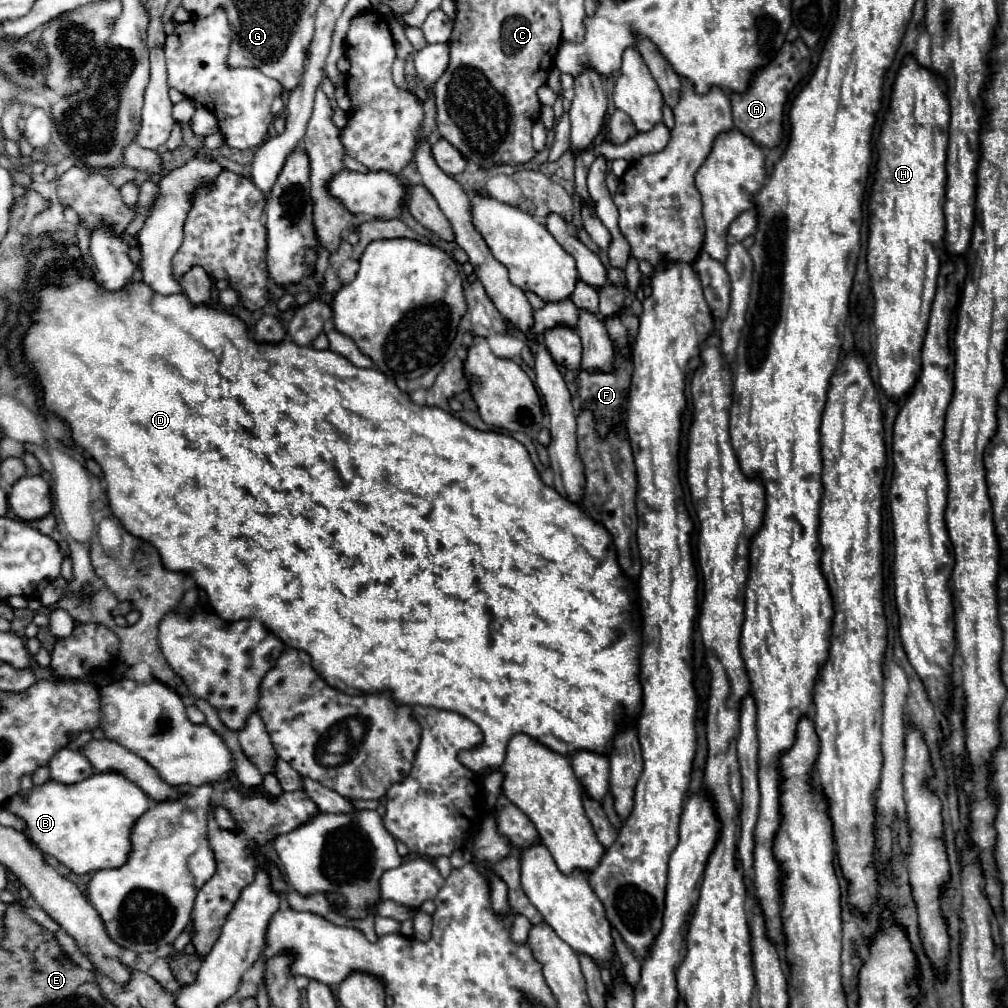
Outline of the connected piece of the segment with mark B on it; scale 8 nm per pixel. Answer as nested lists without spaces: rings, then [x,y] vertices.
[[[95,773],[85,781],[73,785],[63,785],[49,779],[43,785],[35,785],[29,795],[17,793],[9,797],[5,809],[25,821],[25,835],[41,849],[43,855],[55,857],[75,875],[85,875],[97,869],[121,867],[127,861],[131,849],[129,843],[131,825],[137,821],[137,817],[141,817],[149,809],[149,805],[151,805],[149,797],[141,789],[137,789],[137,785],[125,781],[125,777],[121,777],[119,773]]]

